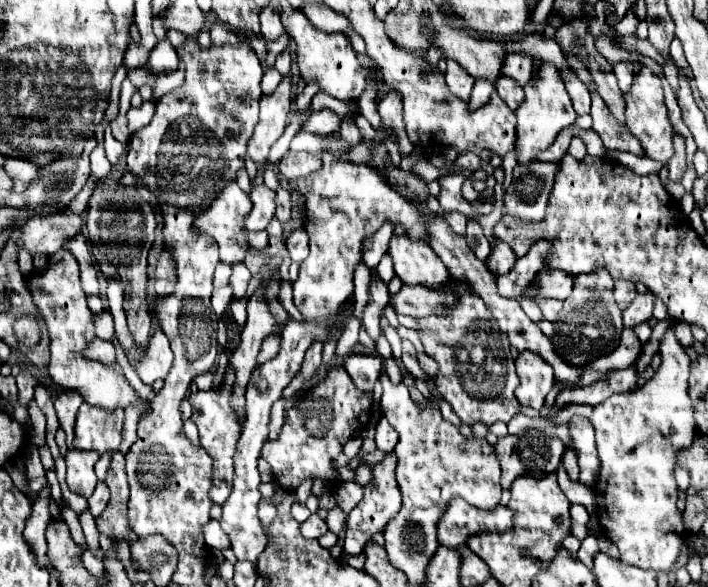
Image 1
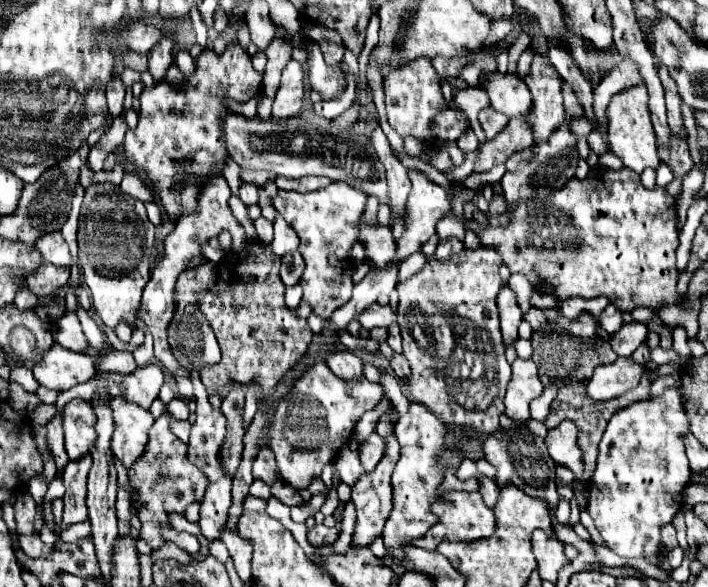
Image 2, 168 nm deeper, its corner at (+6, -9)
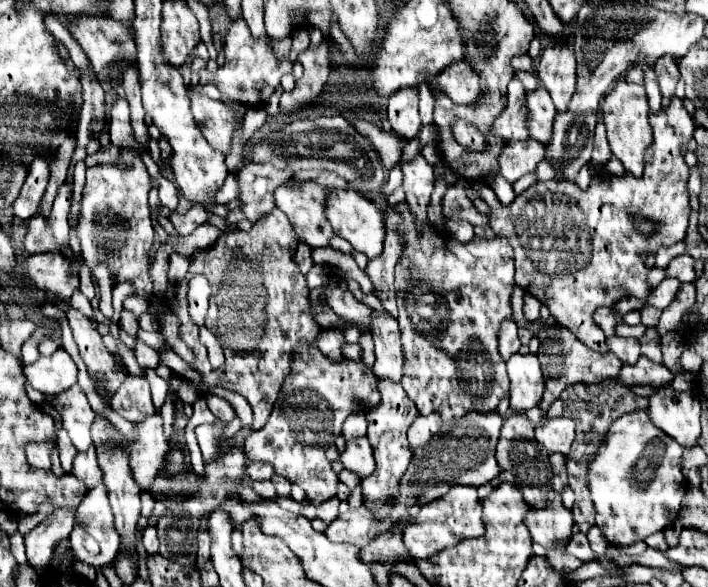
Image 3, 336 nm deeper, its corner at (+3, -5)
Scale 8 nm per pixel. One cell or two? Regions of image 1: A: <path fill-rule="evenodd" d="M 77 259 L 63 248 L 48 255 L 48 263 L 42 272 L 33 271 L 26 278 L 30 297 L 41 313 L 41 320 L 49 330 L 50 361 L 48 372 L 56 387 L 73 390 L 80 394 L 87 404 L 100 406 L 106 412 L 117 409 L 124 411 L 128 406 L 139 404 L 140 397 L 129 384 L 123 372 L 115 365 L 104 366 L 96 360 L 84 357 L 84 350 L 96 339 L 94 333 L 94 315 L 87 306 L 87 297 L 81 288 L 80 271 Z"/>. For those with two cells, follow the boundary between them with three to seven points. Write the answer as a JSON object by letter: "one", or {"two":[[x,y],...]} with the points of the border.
{"A":"one"}

